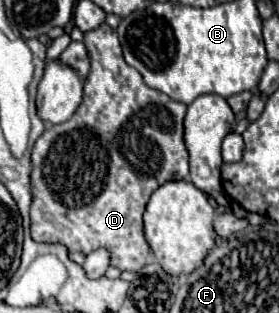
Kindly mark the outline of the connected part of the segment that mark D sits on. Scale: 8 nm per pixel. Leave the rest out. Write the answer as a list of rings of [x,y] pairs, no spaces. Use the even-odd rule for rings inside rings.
[[[107,23],[85,33],[85,45],[91,57],[91,71],[85,79],[81,105],[69,121],[49,125],[31,151],[31,237],[43,243],[63,243],[69,251],[81,253],[105,247],[111,251],[111,265],[121,271],[139,271],[149,257],[141,217],[151,193],[169,179],[189,177],[189,153],[183,143],[183,117],[187,105],[171,101],[165,93],[143,83],[139,71],[125,63],[117,33]]]

